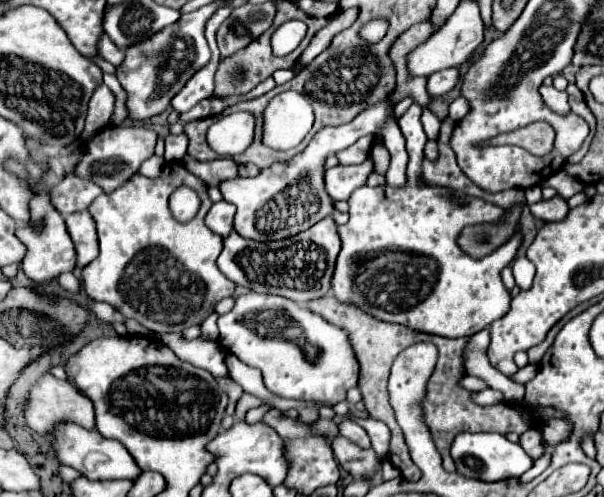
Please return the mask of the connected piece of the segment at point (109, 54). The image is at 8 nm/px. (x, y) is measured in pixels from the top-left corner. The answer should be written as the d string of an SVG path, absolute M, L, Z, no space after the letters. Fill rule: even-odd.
M102 33L100 35L100 41L98 41L98 53L100 53L100 57L102 59L106 59L106 61L110 61L112 65L118 65L118 63L122 63L122 59L124 59L124 55L122 55L122 49L118 49L116 47L116 43L106 35L106 33Z

